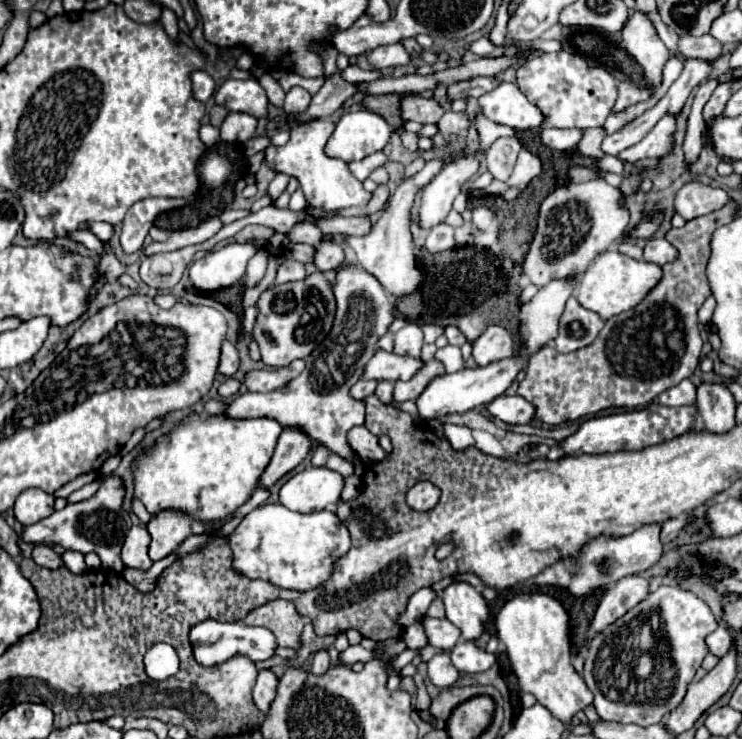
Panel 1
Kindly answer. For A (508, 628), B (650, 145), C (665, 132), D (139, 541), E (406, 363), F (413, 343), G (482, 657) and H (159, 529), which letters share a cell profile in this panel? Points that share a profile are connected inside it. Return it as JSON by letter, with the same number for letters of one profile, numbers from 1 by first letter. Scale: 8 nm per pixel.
{"A":1,"B":2,"C":2,"D":3,"E":4,"F":5,"G":6,"H":7}

